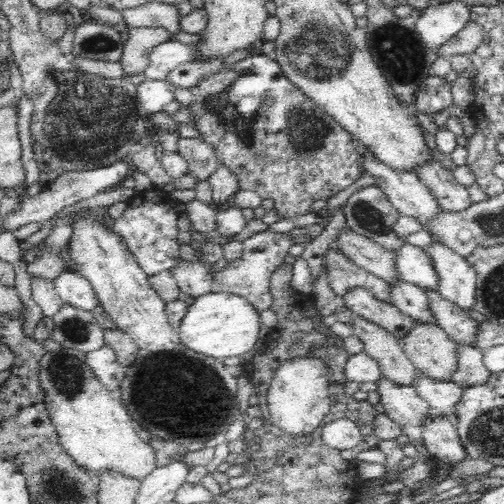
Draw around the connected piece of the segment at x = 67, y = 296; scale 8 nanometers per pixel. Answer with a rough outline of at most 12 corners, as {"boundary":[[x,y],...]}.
{"boundary":[[64,269],[53,283],[63,303],[88,311],[100,305],[93,286]]}

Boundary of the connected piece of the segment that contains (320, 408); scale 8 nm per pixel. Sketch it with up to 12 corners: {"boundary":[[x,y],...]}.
{"boundary":[[294,358],[273,376],[270,422],[292,436],[319,428],[331,370]]}

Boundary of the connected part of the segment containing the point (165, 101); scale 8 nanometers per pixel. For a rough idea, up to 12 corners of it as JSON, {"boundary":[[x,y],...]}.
{"boundary":[[146,78],[137,97],[149,113],[162,112],[175,99],[168,79]]}

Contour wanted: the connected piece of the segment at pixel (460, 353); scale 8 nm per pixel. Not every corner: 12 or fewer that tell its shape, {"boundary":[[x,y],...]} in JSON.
{"boundary":[[457,344],[451,380],[462,388],[482,384],[491,375],[483,350]]}

